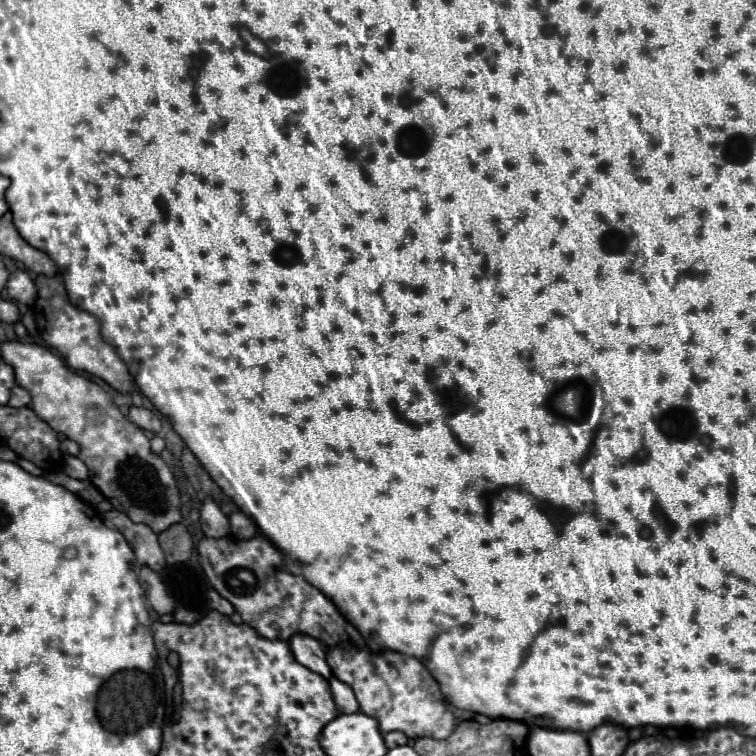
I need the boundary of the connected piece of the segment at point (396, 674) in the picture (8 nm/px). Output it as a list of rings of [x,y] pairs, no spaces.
[[[348,645],[328,649],[326,659],[334,677],[350,685],[360,703],[360,711],[374,717],[382,733],[402,731],[410,739],[432,737],[446,739],[454,731],[454,715],[446,711],[442,699],[438,699],[438,685],[430,671],[416,657],[408,657],[394,651],[372,655],[364,649],[352,651]]]

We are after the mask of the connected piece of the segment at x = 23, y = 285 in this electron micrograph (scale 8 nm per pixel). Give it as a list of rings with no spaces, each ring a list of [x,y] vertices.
[[[16,269],[8,283],[6,283],[6,291],[8,291],[8,297],[20,305],[26,305],[30,307],[34,301],[36,301],[36,285],[34,281],[28,277],[26,271],[22,269]]]

